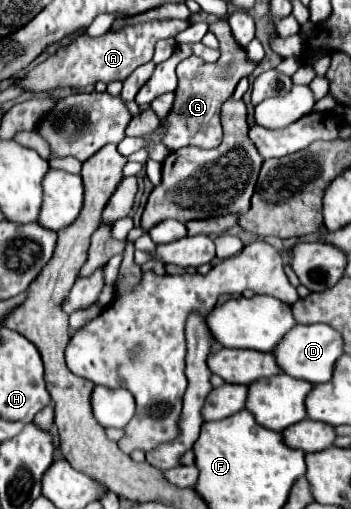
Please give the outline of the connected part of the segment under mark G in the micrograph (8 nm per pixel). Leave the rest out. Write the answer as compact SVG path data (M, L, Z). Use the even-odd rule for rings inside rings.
M217 21L209 25L209 31L215 33L215 37L219 39L221 57L215 63L205 63L199 57L187 57L177 65L179 85L175 89L175 103L171 107L171 113L163 119L165 125L163 145L167 145L167 149L171 151L187 145L195 145L203 149L213 149L215 145L219 145L223 137L223 129L219 121L221 105L233 95L239 79L249 77L255 69L255 65L249 63L245 49L239 47L239 43L233 39L227 21Z

